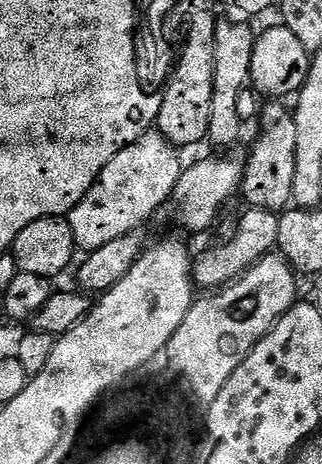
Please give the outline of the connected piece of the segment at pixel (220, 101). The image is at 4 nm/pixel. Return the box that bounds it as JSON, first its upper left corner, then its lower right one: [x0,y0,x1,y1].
[208,18,256,150]

